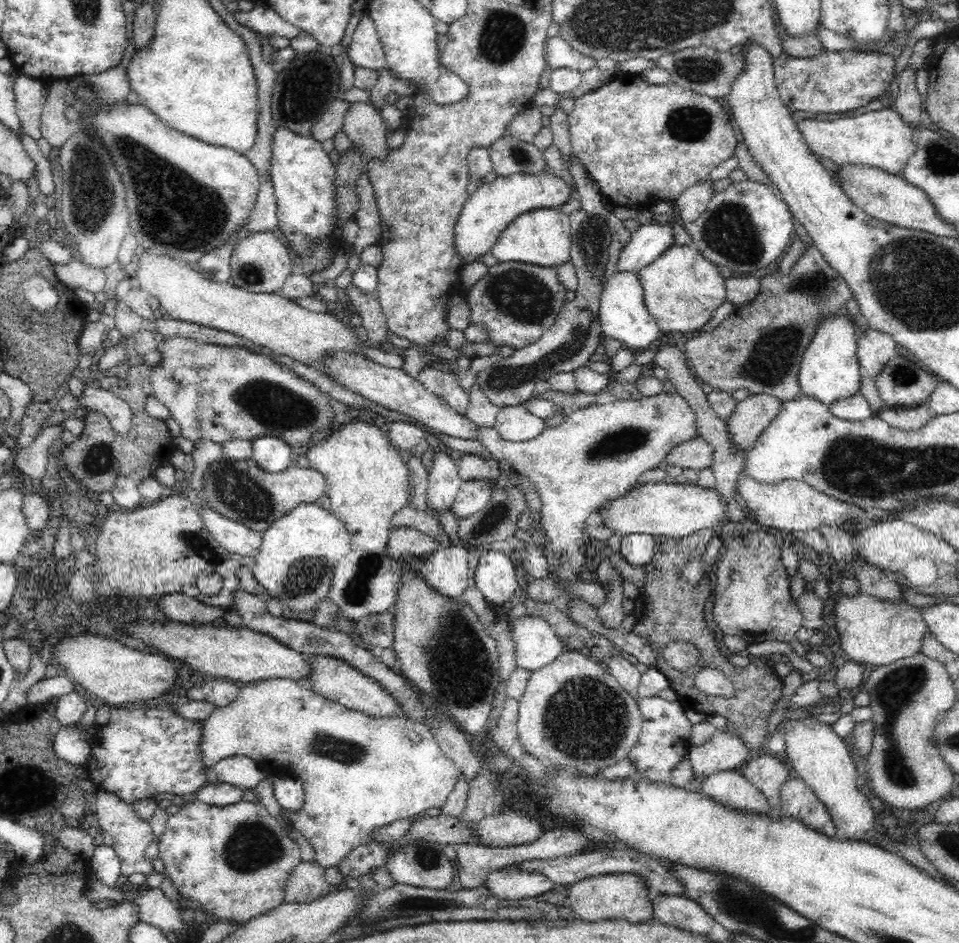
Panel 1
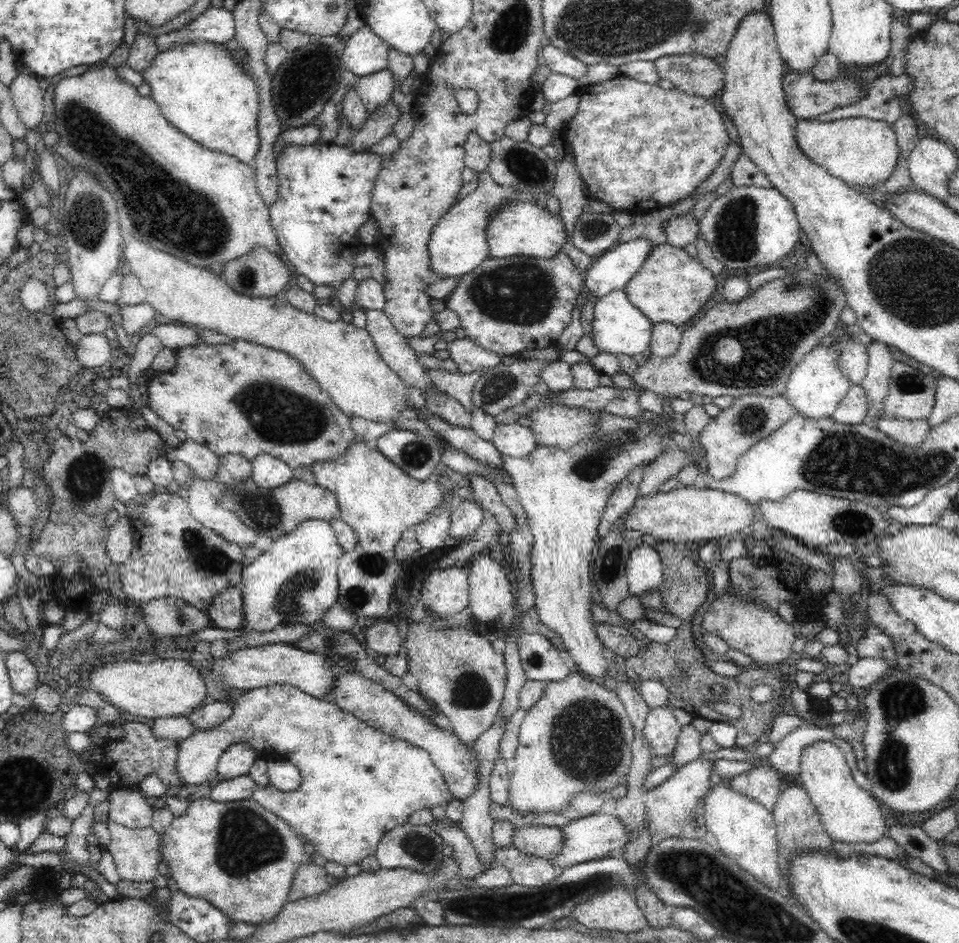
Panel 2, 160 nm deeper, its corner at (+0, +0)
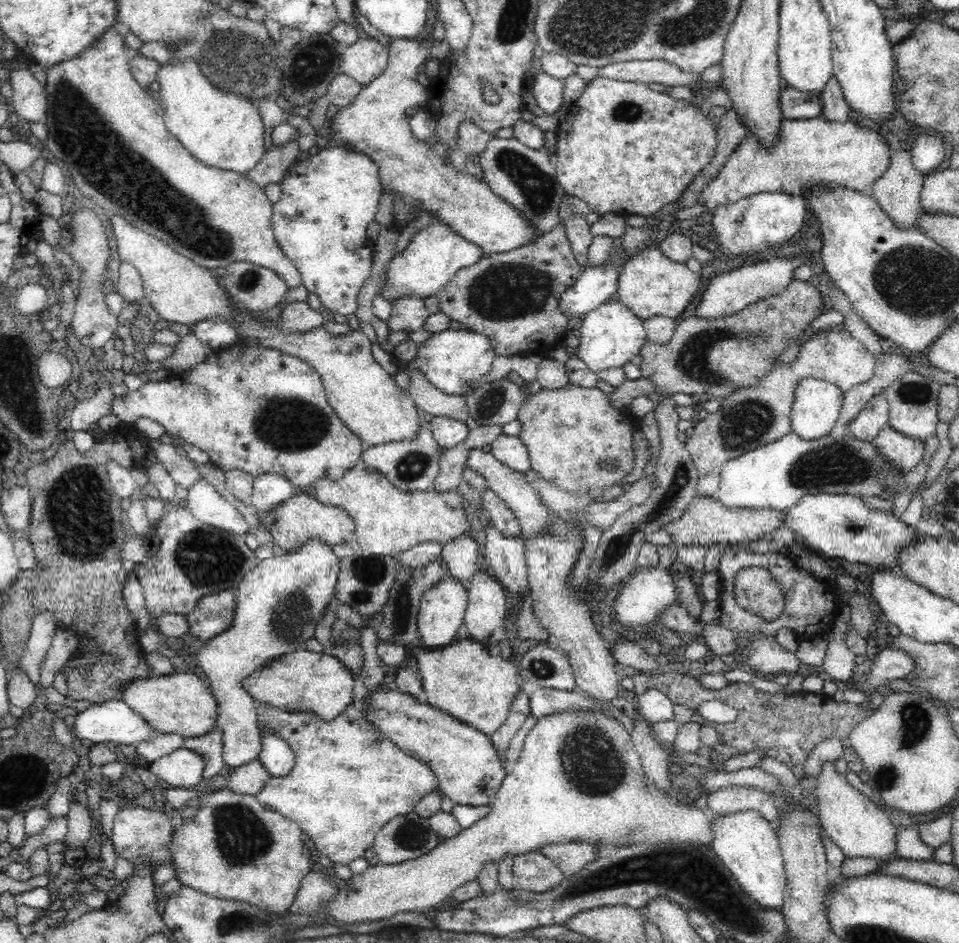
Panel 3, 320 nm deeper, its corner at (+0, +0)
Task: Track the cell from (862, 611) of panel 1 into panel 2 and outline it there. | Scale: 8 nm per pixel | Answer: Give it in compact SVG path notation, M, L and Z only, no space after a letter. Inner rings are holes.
M870 620L869 623L868 629L863 633L862 640L856 644L859 659L882 657L896 668L896 650L891 644L891 638L871 624Z

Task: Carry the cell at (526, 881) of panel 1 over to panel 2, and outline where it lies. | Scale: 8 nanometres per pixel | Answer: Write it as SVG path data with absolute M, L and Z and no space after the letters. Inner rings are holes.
M514 846L500 850L496 848L495 855L498 862L510 871L512 882L520 886L537 887L548 884L560 872L550 859L520 852Z

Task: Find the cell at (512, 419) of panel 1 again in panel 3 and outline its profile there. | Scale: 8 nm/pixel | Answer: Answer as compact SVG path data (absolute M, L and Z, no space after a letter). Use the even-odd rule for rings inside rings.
M501 435L491 442L491 453L508 468L524 473L530 470L528 451L518 437Z

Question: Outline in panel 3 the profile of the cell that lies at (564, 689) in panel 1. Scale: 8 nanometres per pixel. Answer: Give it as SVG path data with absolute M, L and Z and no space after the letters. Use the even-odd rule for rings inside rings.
M611 709L604 713L566 711L536 719L534 728L525 738L514 770L504 777L494 802L490 804L490 812L456 836L441 839L430 852L418 858L394 865L376 864L369 866L362 874L352 875L347 885L325 906L323 913L316 915L354 924L388 919L398 912L422 914L428 908L446 901L458 887L476 881L486 863L498 865L508 855L514 858L538 851L547 844L578 842L620 848L646 843L690 843L712 847L712 815L697 806L679 803L668 790L658 790L649 780L645 780L645 772L629 729L629 724Z

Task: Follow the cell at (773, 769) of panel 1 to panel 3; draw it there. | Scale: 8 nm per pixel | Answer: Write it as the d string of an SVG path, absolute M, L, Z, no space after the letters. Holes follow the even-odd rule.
M731 786L706 796L707 811L715 817L737 812L756 811L769 823L778 818L773 798L752 787Z

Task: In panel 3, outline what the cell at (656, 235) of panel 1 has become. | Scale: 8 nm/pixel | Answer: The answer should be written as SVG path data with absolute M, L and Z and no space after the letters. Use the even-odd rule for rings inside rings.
M608 259L605 267L590 267L584 269L578 280L562 292L559 300L559 310L570 322L572 329L588 312L599 308L612 294L616 293L618 282L619 259Z

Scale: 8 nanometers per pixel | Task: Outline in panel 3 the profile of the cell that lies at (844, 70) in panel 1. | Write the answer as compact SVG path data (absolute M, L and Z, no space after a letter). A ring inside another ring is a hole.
M784 86L779 93L779 108L786 120L813 119L821 114L821 100Z

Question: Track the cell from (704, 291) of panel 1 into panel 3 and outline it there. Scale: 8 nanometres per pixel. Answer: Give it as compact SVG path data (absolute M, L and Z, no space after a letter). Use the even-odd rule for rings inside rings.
M647 248L620 262L616 297L641 321L653 316L675 319L701 288L700 280L701 276L696 275L685 264L672 262L659 248Z

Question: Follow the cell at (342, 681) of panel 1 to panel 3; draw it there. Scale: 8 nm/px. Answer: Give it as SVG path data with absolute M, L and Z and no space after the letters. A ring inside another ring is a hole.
M378 689L369 700L364 718L372 723L382 734L398 745L406 754L430 767L436 779L439 790L443 796L450 798L453 803L464 806L486 806L494 802L498 790L508 771L498 756L490 737L477 728L455 719L439 708L430 706L426 701L417 701L416 698L400 692Z

